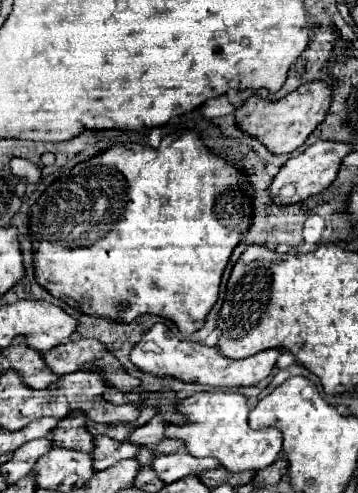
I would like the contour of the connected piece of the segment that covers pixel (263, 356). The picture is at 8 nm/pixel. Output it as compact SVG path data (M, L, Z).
M154 324L152 330L148 330L142 340L132 348L130 360L142 368L142 372L150 372L156 376L174 376L184 382L200 382L214 388L232 388L232 386L254 386L260 380L264 380L280 356L280 348L268 348L262 350L250 358L232 360L222 356L216 346L204 346L198 342L182 342L178 338L172 338L166 334L164 324Z

